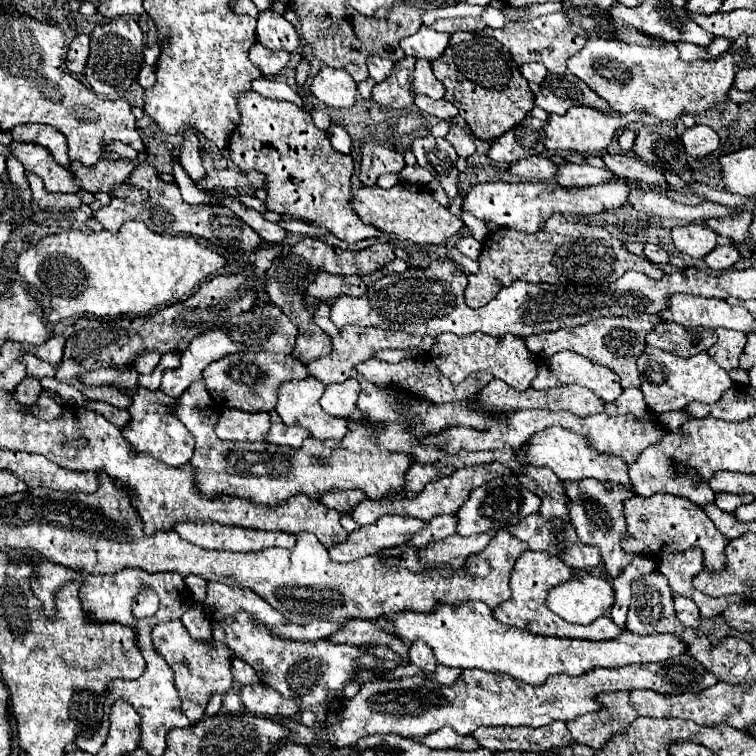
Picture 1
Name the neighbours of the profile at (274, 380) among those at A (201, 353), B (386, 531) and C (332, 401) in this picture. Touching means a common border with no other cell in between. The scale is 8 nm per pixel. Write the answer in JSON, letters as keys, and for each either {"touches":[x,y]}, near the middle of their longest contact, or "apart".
{"A":{"touches":[241,352]},"B":"apart","C":"apart"}

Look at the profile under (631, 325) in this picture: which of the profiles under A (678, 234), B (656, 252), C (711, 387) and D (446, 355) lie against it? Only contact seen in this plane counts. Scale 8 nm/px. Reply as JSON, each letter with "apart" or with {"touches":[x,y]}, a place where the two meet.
{"A":"apart","B":"apart","C":{"touches":[637,368]},"D":{"touches":[530,351]}}

